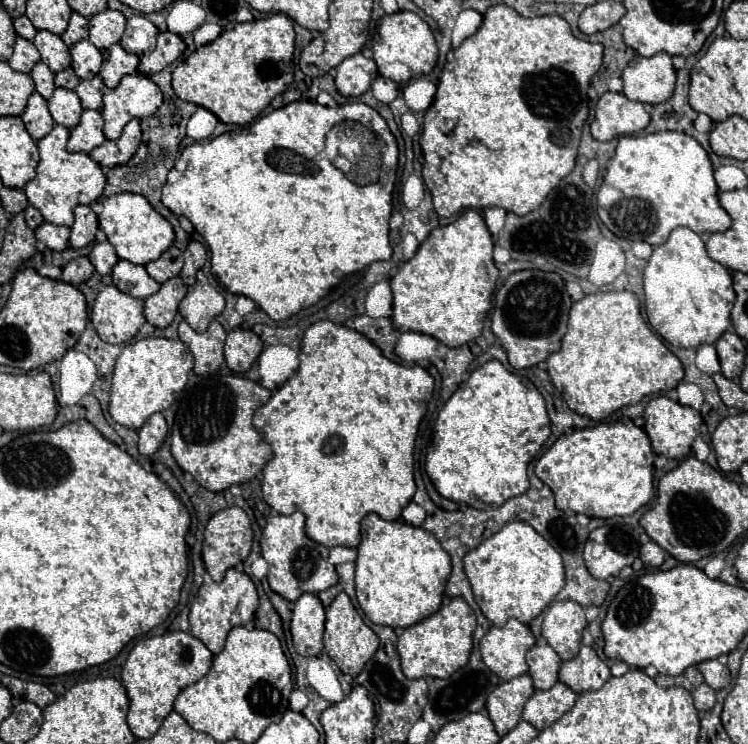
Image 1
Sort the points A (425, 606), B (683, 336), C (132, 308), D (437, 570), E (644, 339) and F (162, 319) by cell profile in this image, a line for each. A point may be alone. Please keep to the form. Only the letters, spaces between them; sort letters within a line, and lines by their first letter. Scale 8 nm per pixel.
A D
B
C
E
F

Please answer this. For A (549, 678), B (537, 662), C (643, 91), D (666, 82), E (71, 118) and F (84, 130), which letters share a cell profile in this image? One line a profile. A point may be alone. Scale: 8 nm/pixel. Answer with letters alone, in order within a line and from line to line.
A B
C D
E
F

